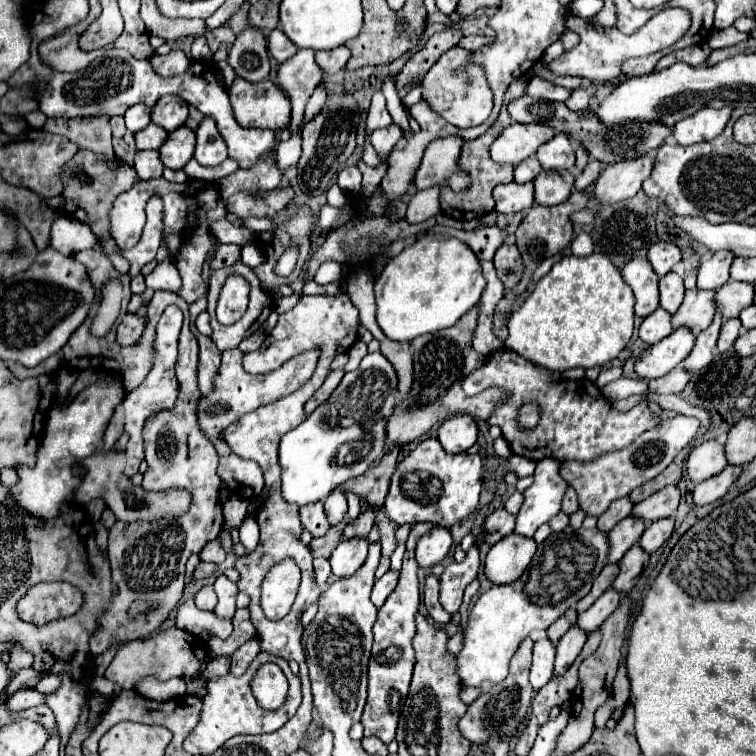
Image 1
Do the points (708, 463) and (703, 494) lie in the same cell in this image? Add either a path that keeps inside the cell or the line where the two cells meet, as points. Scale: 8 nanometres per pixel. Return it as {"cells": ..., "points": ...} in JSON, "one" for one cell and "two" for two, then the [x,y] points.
{"cells":"two","points":[[695,485],[703,482],[703,480],[707,480],[707,478],[711,478],[711,476],[715,476],[715,474],[719,474],[728,464]]}

